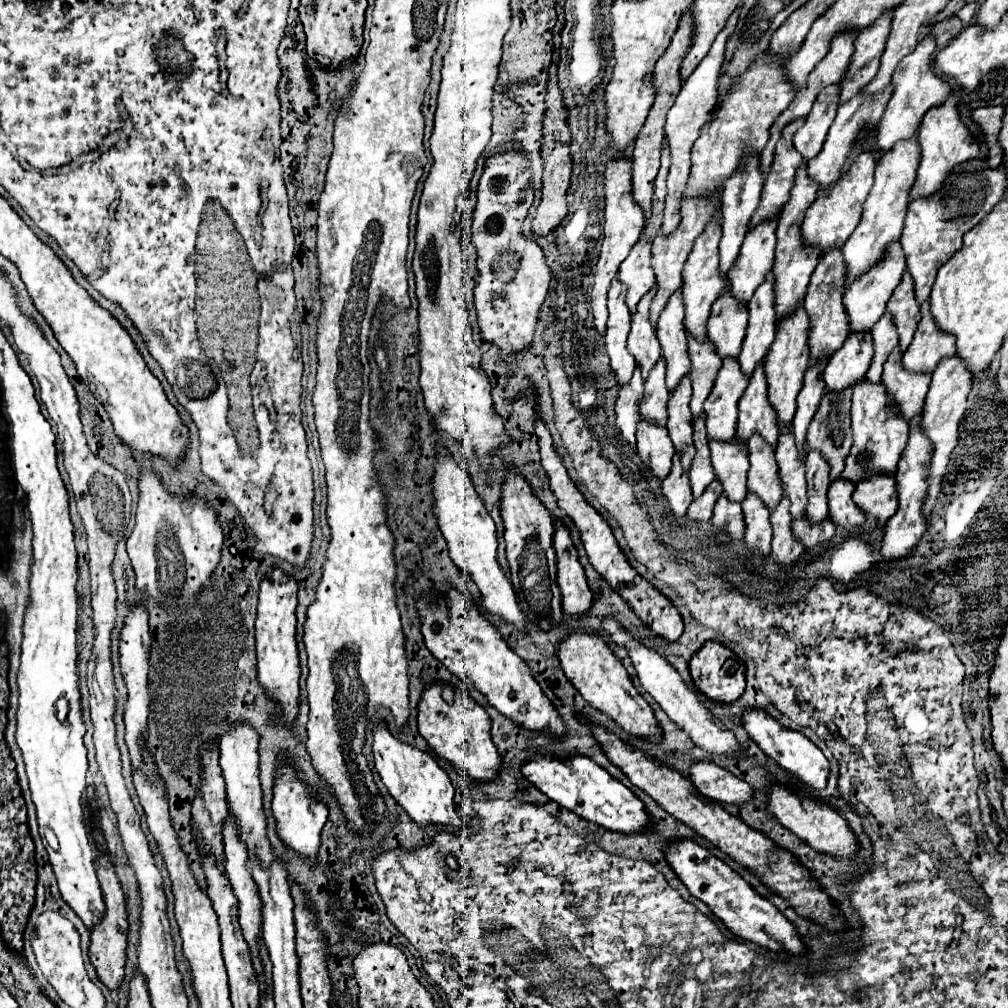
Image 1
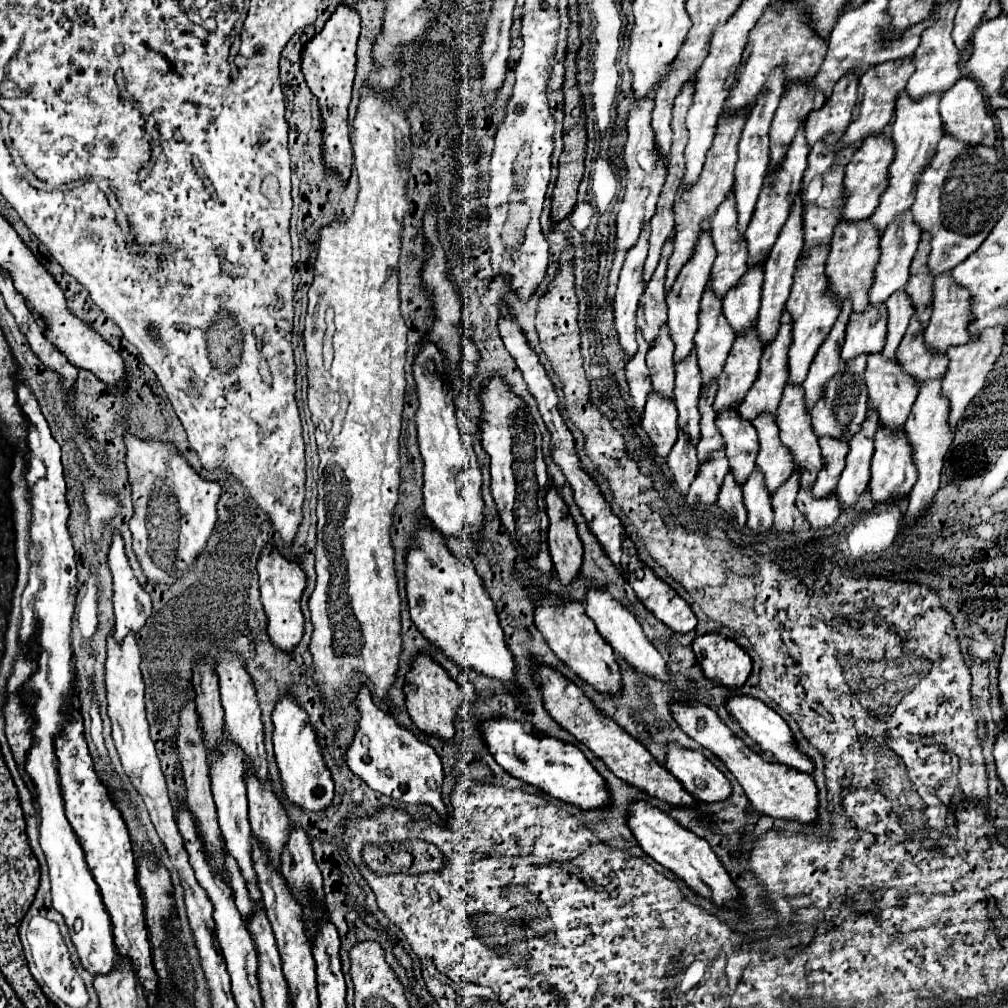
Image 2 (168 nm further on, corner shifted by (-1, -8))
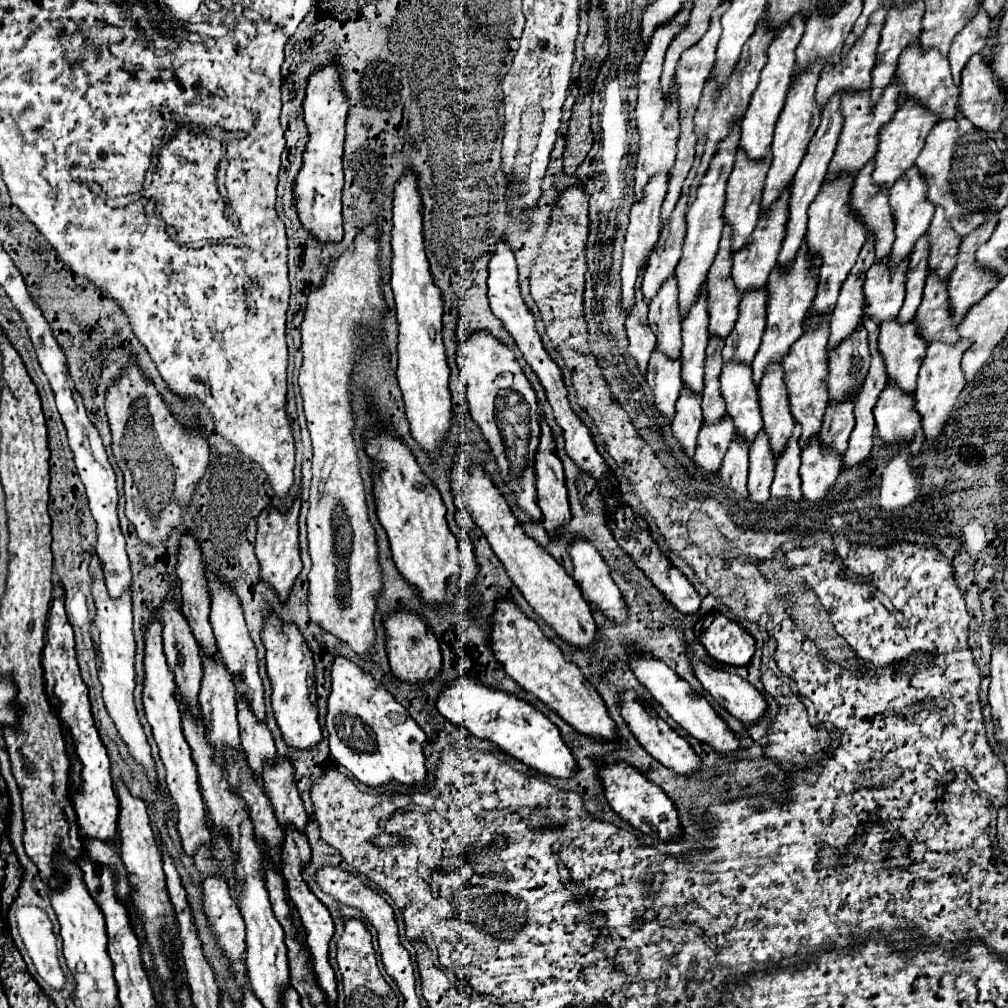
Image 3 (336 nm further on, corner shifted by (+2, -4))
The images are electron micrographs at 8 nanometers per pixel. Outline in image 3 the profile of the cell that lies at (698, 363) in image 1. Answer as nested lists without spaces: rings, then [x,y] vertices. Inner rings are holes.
[[[723,230],[719,252],[707,274],[707,312],[709,312],[709,336],[725,338],[737,320],[737,308],[741,302],[739,292],[731,284],[731,236]]]

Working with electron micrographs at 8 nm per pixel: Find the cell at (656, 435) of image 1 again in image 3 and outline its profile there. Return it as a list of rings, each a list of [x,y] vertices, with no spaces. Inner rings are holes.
[[[653,352],[647,370],[647,384],[651,386],[657,412],[673,420],[675,402],[683,388],[683,382],[679,380],[679,360],[665,360],[663,356]]]

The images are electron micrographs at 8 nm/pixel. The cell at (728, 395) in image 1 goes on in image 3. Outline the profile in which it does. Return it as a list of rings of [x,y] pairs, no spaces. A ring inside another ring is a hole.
[[[751,292],[751,296],[743,296],[739,304],[737,324],[725,338],[723,364],[733,360],[749,364],[755,352],[759,350],[763,328],[765,328],[763,292]]]

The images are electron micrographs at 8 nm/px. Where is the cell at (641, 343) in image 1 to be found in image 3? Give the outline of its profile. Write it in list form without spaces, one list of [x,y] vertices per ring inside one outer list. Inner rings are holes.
[[[691,170],[685,186],[683,186],[683,194],[679,198],[679,204],[675,206],[675,212],[671,214],[671,220],[667,222],[667,228],[663,228],[659,242],[655,246],[655,252],[651,252],[649,256],[649,264],[645,268],[643,274],[643,298],[647,304],[651,304],[651,300],[657,296],[657,292],[661,290],[661,286],[673,276],[675,272],[675,264],[679,260],[679,252],[681,252],[681,244],[683,244],[683,236],[685,236],[685,204],[687,204],[687,192],[689,192],[689,184],[695,176],[695,170]]]

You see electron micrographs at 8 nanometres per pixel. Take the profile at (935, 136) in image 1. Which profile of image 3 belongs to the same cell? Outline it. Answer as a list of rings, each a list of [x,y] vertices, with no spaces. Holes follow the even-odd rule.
[[[981,54],[971,56],[961,72],[959,86],[959,114],[983,132],[997,132],[1001,126],[1001,110],[1005,94],[995,84],[995,76],[987,68],[987,58]]]

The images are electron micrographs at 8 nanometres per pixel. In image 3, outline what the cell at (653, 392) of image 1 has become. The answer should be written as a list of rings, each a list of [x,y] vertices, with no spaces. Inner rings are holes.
[[[675,278],[667,280],[649,306],[649,328],[657,336],[657,350],[669,360],[677,360],[681,352],[681,316],[677,310]]]

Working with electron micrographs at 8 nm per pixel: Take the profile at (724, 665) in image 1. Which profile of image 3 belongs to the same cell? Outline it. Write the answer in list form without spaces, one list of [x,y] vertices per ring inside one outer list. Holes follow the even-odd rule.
[[[709,614],[695,624],[695,636],[707,654],[729,666],[747,666],[755,654],[755,640],[721,614]]]

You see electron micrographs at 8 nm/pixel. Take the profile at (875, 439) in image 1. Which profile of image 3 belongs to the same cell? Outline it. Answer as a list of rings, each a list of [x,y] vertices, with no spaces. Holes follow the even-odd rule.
[[[891,320],[891,324],[881,324],[877,350],[885,360],[887,384],[895,384],[903,392],[913,394],[917,372],[927,350],[927,344],[915,336],[915,328],[911,328],[911,324],[895,324],[895,320]]]

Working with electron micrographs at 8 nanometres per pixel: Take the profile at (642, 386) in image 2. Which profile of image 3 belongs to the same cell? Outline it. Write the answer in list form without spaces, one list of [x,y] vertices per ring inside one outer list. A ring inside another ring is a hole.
[[[637,292],[635,298],[635,308],[625,322],[629,336],[629,354],[635,358],[641,374],[647,374],[647,364],[651,352],[655,350],[655,334],[651,332],[651,328],[647,328],[647,304],[643,302],[643,294]]]

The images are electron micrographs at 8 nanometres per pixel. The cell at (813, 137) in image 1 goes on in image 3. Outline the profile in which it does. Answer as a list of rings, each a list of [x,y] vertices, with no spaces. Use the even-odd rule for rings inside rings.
[[[883,8],[883,12],[875,12],[875,16],[871,16],[871,28],[853,44],[849,54],[845,58],[841,58],[839,64],[823,68],[819,84],[817,84],[817,92],[815,92],[815,102],[819,104],[819,108],[823,108],[829,102],[829,98],[835,96],[837,92],[851,92],[851,90],[865,92],[869,88],[871,68],[875,66],[875,48],[879,44],[879,34],[881,34],[881,26],[885,22],[885,16],[887,16],[887,8]]]

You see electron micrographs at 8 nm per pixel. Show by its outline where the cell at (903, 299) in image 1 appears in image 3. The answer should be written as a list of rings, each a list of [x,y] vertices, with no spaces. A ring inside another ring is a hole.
[[[935,210],[935,216],[927,230],[927,240],[931,244],[927,258],[929,272],[935,272],[943,280],[951,274],[951,268],[955,266],[955,252],[961,240],[959,236],[955,236],[955,232],[951,232],[951,226],[939,210]]]

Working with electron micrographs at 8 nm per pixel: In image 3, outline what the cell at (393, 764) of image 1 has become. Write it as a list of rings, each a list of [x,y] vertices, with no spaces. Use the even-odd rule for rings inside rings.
[[[347,658],[333,662],[333,682],[327,700],[327,730],[331,756],[361,784],[377,788],[389,782],[419,786],[427,782],[423,742],[425,732],[409,712],[367,672]]]

